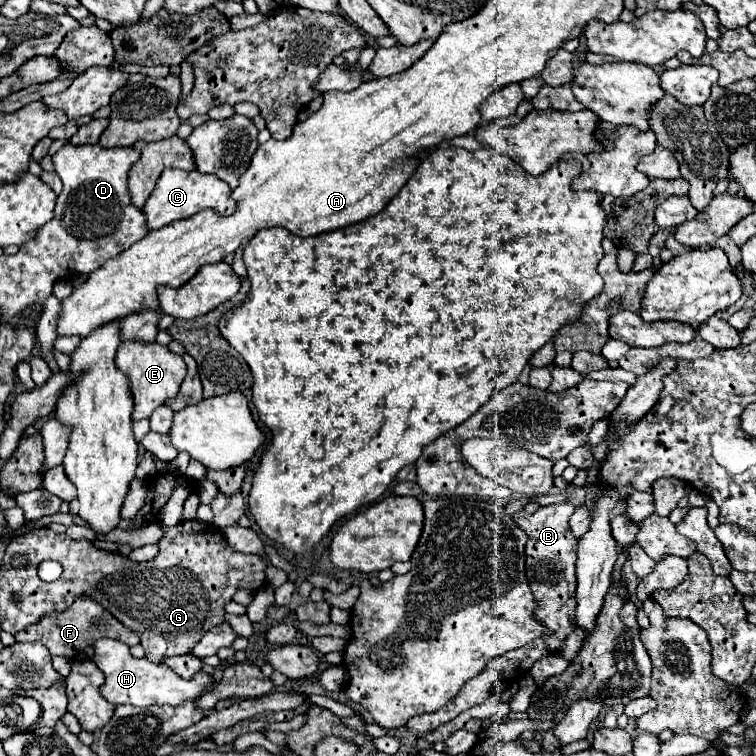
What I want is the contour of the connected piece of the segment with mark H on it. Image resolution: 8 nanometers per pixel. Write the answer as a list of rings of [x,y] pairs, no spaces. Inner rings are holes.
[[[100,638],[92,646],[94,656],[92,660],[104,674],[104,686],[100,686],[100,694],[112,702],[112,704],[132,704],[132,706],[152,706],[152,704],[182,704],[184,700],[194,700],[200,696],[200,692],[214,680],[206,672],[198,672],[192,676],[192,680],[184,680],[168,666],[154,664],[146,658],[134,658],[128,650],[128,646],[120,640],[110,640],[110,638]]]

